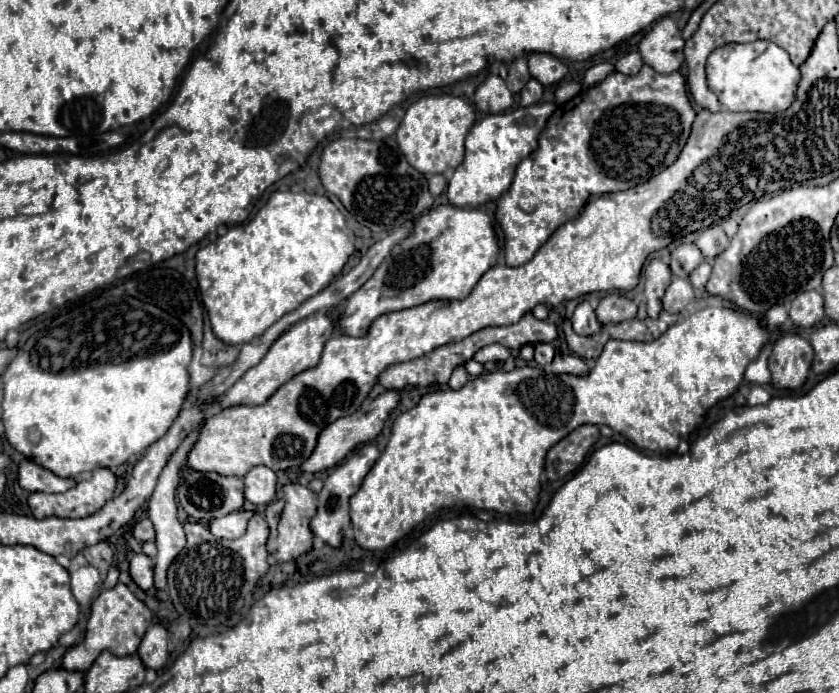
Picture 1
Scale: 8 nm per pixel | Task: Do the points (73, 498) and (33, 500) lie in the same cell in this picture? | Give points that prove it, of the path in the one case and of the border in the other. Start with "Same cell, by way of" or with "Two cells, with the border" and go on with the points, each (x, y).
Same cell, by way of (60, 510), (53, 501)

